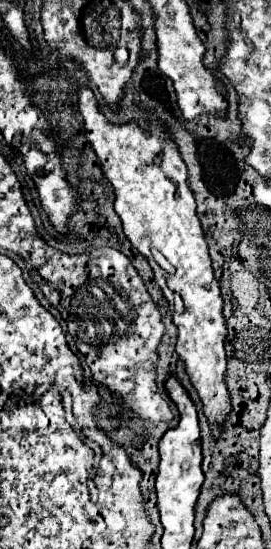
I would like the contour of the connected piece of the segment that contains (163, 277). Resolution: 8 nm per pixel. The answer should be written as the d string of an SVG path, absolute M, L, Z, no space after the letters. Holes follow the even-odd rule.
M79 89L77 95L79 109L85 119L87 139L103 165L105 177L115 189L115 213L121 217L123 231L131 245L137 247L149 261L155 281L169 303L173 323L179 329L177 355L181 357L185 371L203 401L211 435L219 439L227 415L231 413L231 395L225 385L227 323L223 317L219 281L213 275L203 229L195 215L195 197L187 185L187 167L177 151L177 145L167 133L163 133L163 127L155 117L143 121L143 129L137 123L111 125L99 111L95 95L89 89ZM153 249L165 257L165 267L155 261ZM175 293L183 299L183 313L173 309Z

